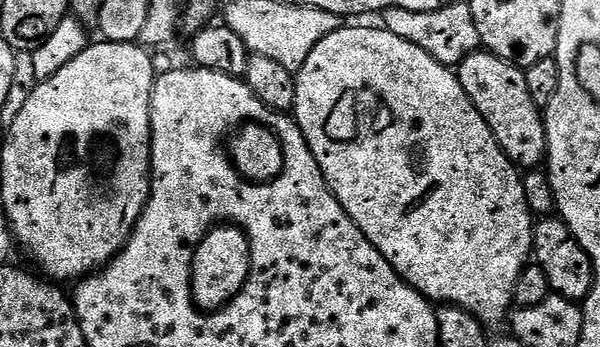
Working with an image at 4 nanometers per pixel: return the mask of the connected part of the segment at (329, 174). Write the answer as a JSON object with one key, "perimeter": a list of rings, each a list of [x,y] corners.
{"perimeter":[[[341,25],[339,30],[330,32],[330,36],[326,36],[326,40],[322,40],[322,44],[318,44],[314,52],[310,52],[310,56],[306,56],[306,64],[302,64],[299,74],[296,75],[294,121],[304,134],[304,139],[308,141],[310,152],[318,160],[326,184],[332,187],[332,194],[338,204],[344,206],[346,216],[350,216],[350,220],[358,224],[362,236],[370,239],[378,252],[386,256],[386,260],[392,265],[394,272],[398,272],[403,282],[409,282],[429,302],[461,306],[485,324],[498,321],[504,313],[505,317],[513,309],[514,284],[518,284],[518,276],[522,276],[525,266],[529,265],[533,257],[534,215],[526,204],[521,171],[502,152],[486,120],[480,115],[478,108],[474,108],[459,77],[449,67],[434,60],[434,56],[422,52],[418,44],[401,40],[389,30],[375,30],[372,26]]]}

